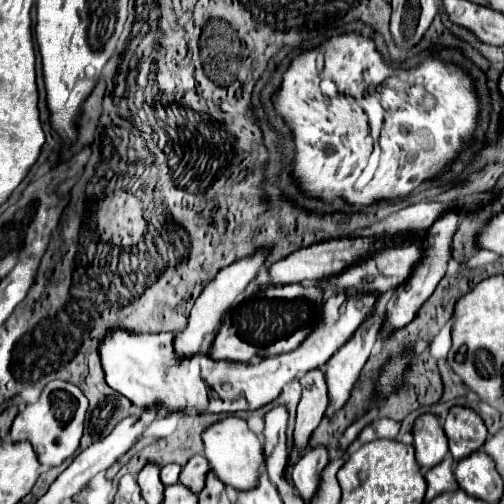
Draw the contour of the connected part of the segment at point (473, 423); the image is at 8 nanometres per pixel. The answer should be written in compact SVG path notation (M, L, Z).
M451 407L445 419L445 433L449 439L449 451L455 461L479 451L487 439L487 427L483 419L469 407Z

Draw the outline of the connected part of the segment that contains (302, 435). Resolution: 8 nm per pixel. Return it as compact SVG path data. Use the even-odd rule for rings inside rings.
M321 369L307 371L301 379L303 397L297 407L297 423L295 423L295 449L303 451L307 447L309 435L323 419L329 407L329 391L325 373Z

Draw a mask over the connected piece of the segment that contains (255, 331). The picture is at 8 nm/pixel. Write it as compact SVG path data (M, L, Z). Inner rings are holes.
M275 285L261 289L235 305L223 319L215 339L211 343L209 357L211 359L227 359L227 361L251 361L253 357L269 357L285 351L293 351L305 335L319 323L321 319L321 291L313 285Z

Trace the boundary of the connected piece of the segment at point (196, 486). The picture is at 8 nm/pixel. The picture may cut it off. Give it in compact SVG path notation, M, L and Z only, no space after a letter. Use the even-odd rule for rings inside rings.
M195 455L193 459L189 459L189 463L183 467L179 481L189 487L195 495L201 491L201 487L205 485L205 475L209 471L209 463L203 455Z

